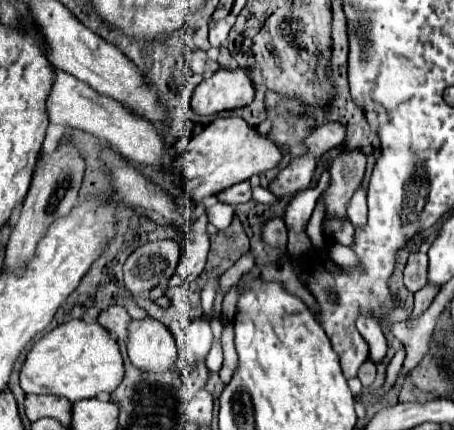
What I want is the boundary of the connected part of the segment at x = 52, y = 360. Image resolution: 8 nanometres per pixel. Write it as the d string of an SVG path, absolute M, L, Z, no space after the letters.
M71 319L49 331L45 337L41 337L29 351L21 369L21 389L25 393L61 395L67 397L71 403L97 397L99 393L113 393L119 381L123 381L123 359L117 341L99 323L87 323L83 319Z

